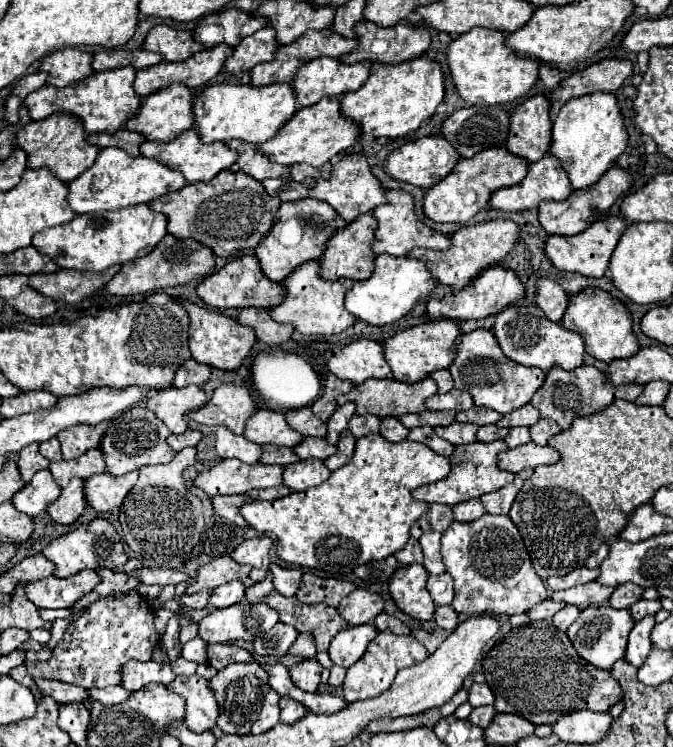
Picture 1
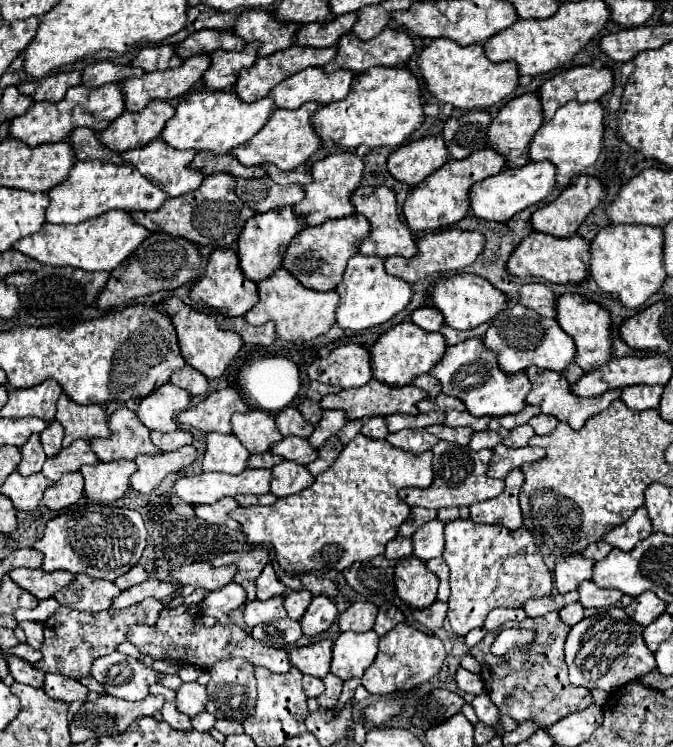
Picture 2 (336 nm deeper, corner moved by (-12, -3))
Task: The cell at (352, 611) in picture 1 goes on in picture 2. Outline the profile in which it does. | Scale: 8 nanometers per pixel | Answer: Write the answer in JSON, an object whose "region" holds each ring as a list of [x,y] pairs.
{"region":[[[354,603],[350,605],[342,615],[340,615],[340,631],[354,631],[354,633],[364,633],[370,631],[376,619],[378,607],[374,603]]]}

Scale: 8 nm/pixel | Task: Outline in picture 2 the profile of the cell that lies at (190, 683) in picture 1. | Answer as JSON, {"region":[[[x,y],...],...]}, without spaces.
{"region":[[[182,683],[176,691],[176,707],[186,713],[188,717],[194,717],[206,709],[208,703],[208,691],[200,683]]]}

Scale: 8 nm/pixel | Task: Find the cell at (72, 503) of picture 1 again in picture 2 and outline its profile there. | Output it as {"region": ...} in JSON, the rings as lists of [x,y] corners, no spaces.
{"region":[[[66,473],[60,481],[46,489],[42,503],[52,511],[62,511],[74,505],[84,493],[84,479],[80,473]]]}

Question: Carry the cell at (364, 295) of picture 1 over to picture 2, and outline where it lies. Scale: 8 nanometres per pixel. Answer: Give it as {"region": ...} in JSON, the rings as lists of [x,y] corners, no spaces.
{"region":[[[354,255],[348,261],[342,281],[336,287],[340,295],[340,303],[336,307],[336,323],[346,331],[370,329],[374,325],[386,323],[396,313],[400,313],[412,299],[412,289],[402,279],[396,279],[384,271],[384,259],[378,255]]]}

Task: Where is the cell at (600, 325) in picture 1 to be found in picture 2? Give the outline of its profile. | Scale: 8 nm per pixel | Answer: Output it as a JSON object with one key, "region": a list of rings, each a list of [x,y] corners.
{"region":[[[562,295],[556,301],[556,311],[558,311],[556,321],[576,343],[576,363],[586,373],[602,367],[614,357],[612,353],[612,315],[606,307],[594,301],[586,301],[582,295]]]}

